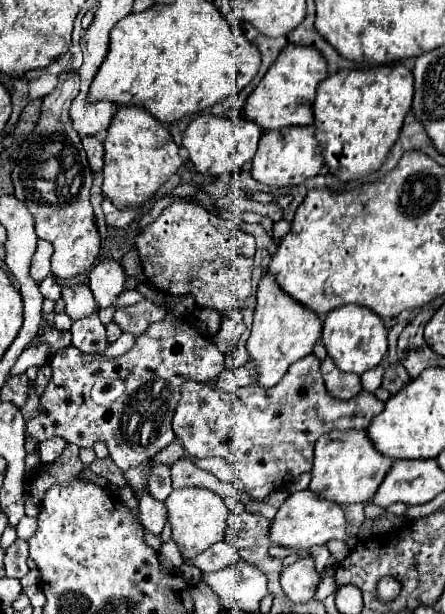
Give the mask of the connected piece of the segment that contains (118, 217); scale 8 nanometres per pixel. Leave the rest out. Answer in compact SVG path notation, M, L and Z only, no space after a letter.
M110 199L102 201L102 209L104 209L104 215L106 215L106 223L116 225L116 227L126 227L138 215L138 211L140 211L140 209L122 209L120 211L120 209L116 209L112 205Z

